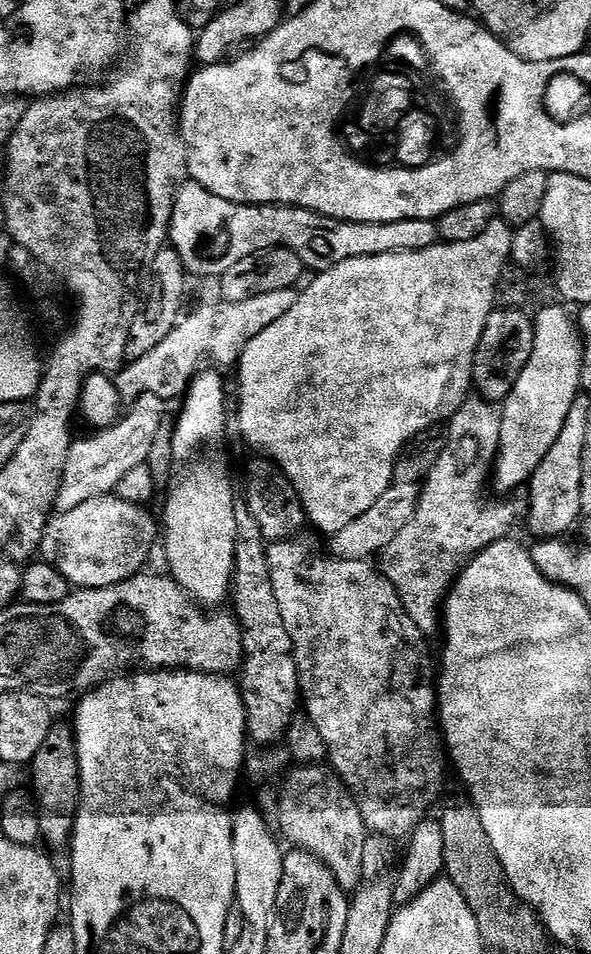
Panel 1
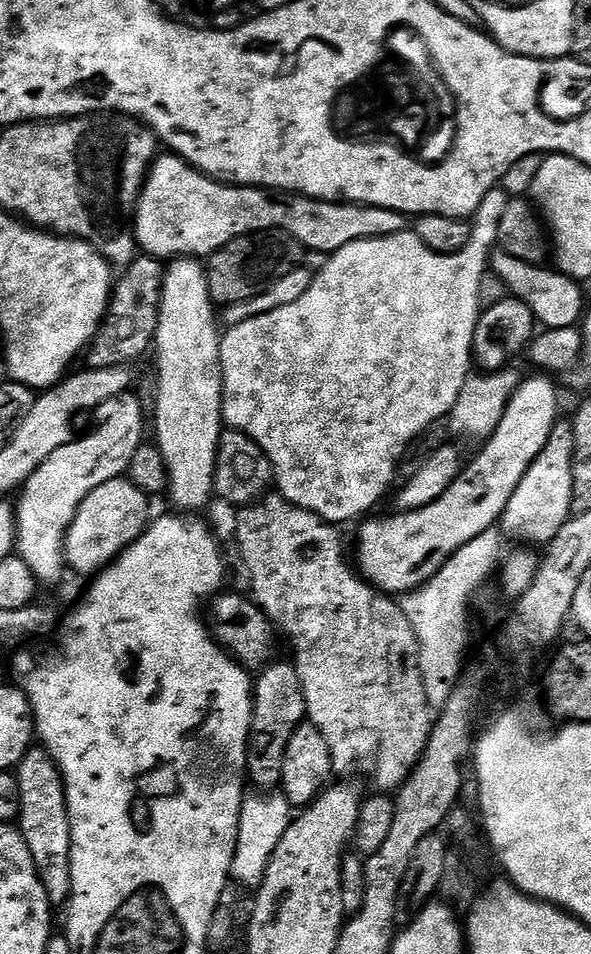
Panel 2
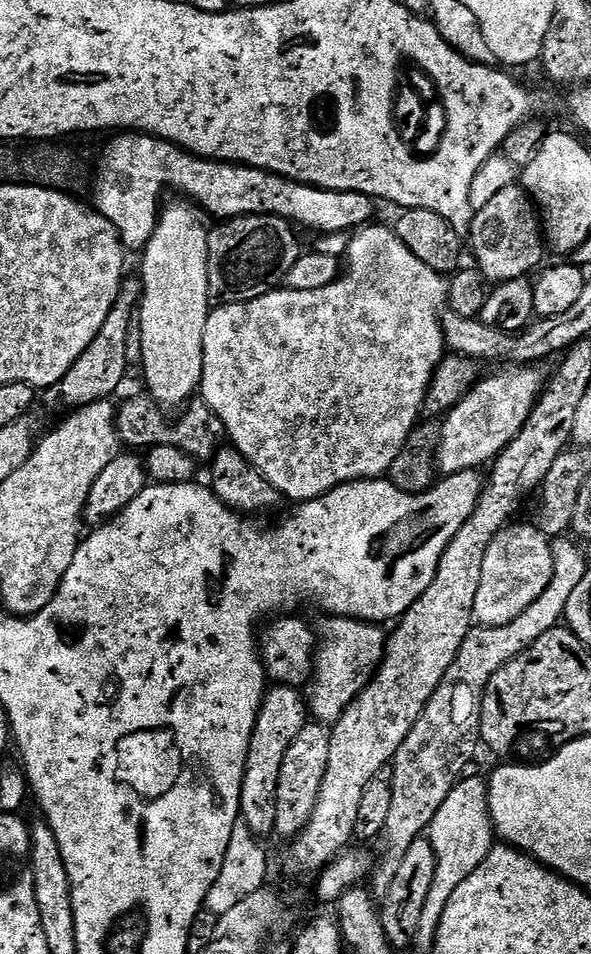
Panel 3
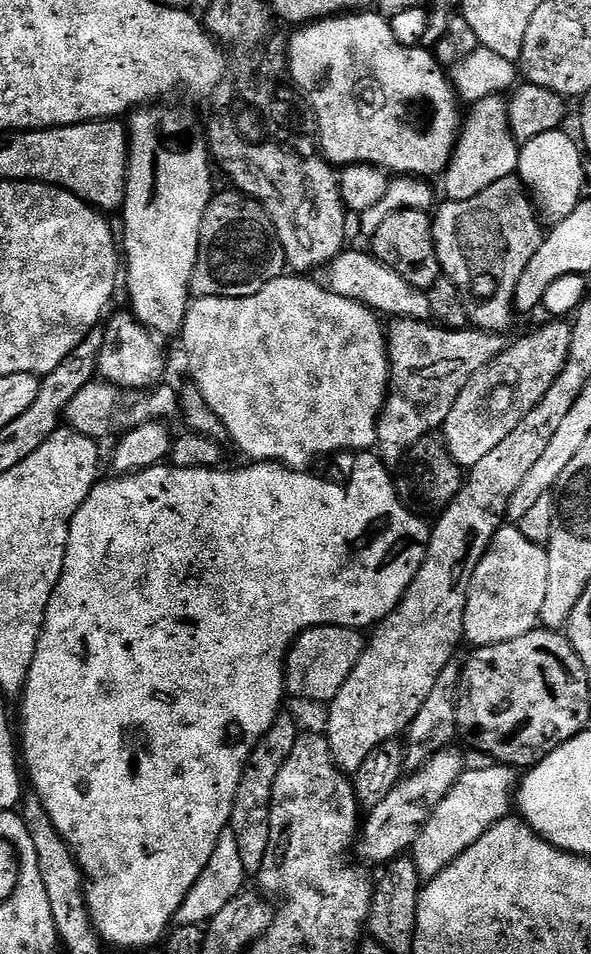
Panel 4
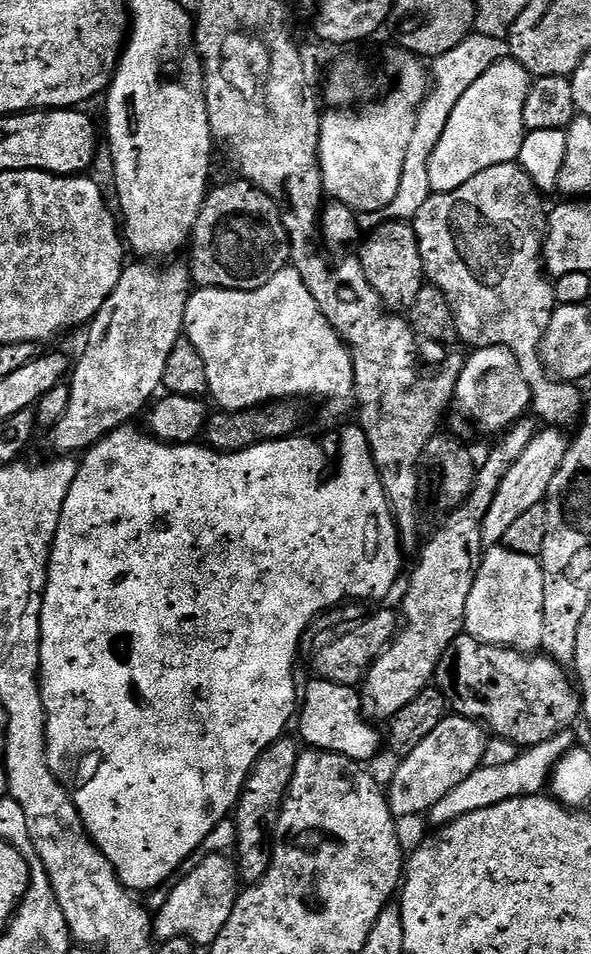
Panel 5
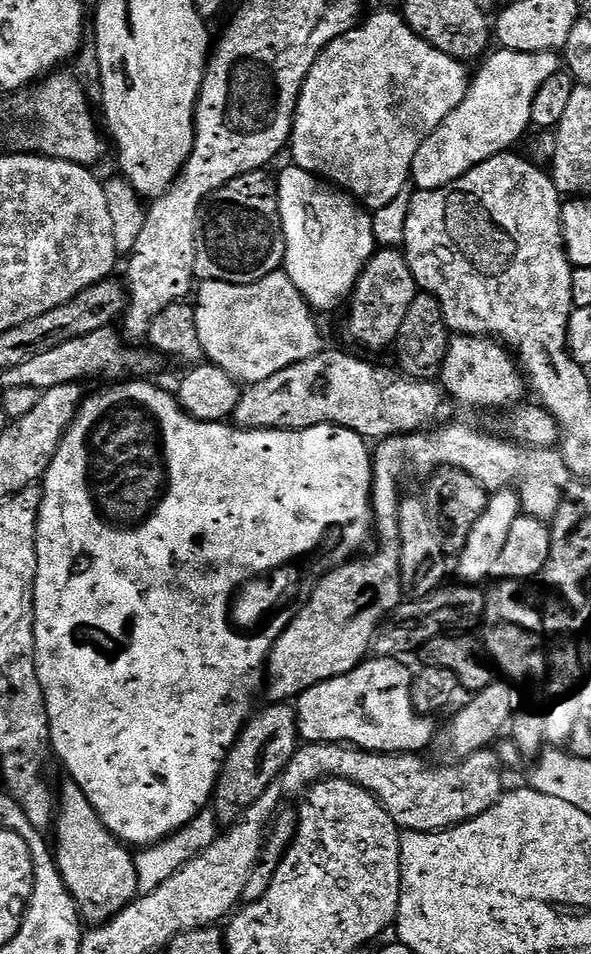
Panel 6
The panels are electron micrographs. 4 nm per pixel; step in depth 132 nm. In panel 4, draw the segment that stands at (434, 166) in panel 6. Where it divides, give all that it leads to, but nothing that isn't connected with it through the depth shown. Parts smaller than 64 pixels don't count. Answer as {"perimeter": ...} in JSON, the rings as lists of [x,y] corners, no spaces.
{"perimeter":[[[500,94],[475,101],[473,108],[476,109],[469,114],[468,125],[465,128],[463,125],[459,133],[442,178],[449,197],[457,200],[474,198],[474,194],[482,194],[486,186],[494,186],[494,182],[502,178],[517,175],[521,145],[512,134],[512,126],[508,121],[508,103]]]}

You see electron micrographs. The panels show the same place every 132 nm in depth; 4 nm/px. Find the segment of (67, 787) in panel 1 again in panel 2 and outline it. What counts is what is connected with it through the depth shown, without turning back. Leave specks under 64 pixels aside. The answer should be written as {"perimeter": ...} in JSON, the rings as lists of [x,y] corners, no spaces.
{"perimeter":[[[40,746],[29,748],[16,769],[19,778],[20,818],[18,827],[30,848],[39,880],[51,905],[65,905],[72,895],[72,835],[64,780],[56,763]]]}

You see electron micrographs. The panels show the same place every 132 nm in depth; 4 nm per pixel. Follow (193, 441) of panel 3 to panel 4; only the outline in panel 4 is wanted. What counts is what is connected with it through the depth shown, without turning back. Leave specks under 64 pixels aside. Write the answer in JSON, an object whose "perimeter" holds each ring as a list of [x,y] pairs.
{"perimeter":[[[103,378],[89,382],[74,396],[66,413],[67,423],[74,431],[104,442],[107,436],[119,438],[132,428],[142,426],[151,420],[167,421],[181,411],[181,393],[172,388],[121,388]]]}

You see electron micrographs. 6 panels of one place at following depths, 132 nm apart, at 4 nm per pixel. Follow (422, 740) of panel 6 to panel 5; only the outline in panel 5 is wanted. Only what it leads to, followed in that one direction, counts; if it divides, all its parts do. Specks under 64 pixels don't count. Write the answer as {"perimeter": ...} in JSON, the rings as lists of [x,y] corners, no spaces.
{"perimeter":[[[312,678],[305,688],[303,685],[302,699],[298,704],[299,739],[309,749],[342,754],[357,762],[369,762],[375,758],[380,744],[382,748],[382,736],[376,733],[377,725],[371,719],[363,718],[368,719],[362,715],[362,700],[355,687],[319,678]]]}

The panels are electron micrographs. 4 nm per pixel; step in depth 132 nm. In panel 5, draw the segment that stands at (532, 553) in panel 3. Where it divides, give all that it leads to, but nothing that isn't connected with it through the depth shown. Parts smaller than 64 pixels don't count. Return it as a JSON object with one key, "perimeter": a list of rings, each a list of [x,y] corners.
{"perimeter":[[[503,546],[489,547],[481,557],[474,587],[466,602],[465,631],[484,644],[513,648],[532,654],[542,647],[542,633],[545,629],[545,574],[537,557],[518,554]]]}

